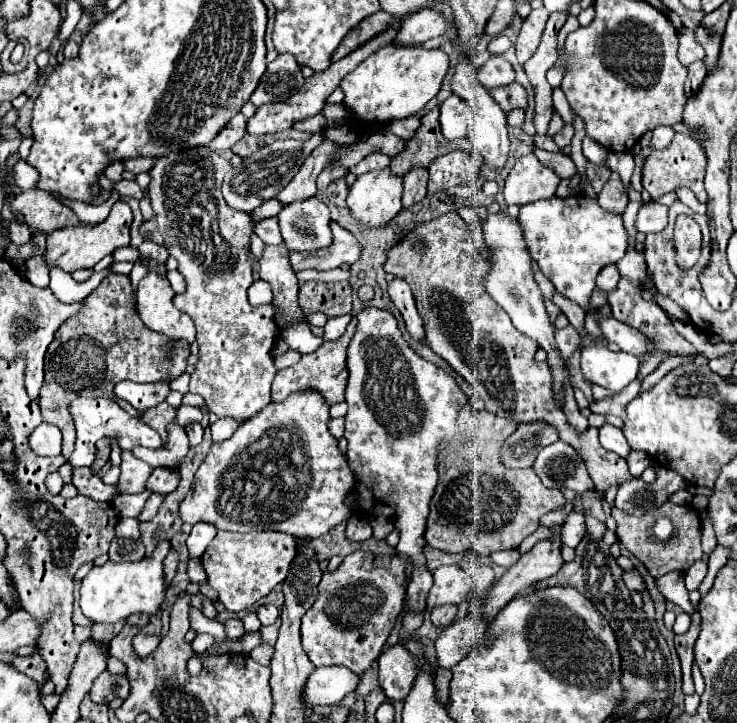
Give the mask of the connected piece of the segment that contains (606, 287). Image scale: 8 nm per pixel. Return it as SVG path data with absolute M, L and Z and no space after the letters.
M608 265L596 277L596 287L608 295L608 293L612 293L612 289L616 289L618 279L620 279L620 273L618 273L616 265Z

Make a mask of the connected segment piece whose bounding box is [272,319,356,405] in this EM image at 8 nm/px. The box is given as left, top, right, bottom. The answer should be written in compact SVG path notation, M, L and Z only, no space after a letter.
M352 319L348 323L348 329L344 331L344 335L336 341L326 341L318 351L302 355L302 359L288 367L278 371L274 383L272 383L272 401L280 403L284 401L284 397L296 393L296 391L318 391L322 397L326 397L328 405L334 403L342 403L344 401L344 389L346 389L346 379L348 379L348 369L346 369L346 347L348 341L354 335L354 327L356 327L356 319Z

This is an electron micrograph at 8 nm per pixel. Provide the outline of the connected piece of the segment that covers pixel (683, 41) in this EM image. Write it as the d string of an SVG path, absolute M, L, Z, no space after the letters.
M680 29L680 49L678 49L678 57L682 65L690 65L698 59L704 57L704 49L698 45L698 41L694 39L692 29Z

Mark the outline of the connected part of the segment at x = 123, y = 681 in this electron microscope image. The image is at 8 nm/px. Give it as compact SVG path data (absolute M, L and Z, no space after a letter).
M104 671L94 681L90 689L90 697L94 703L110 703L114 697L126 699L128 691L130 691L130 685L124 675L114 675L110 671Z

